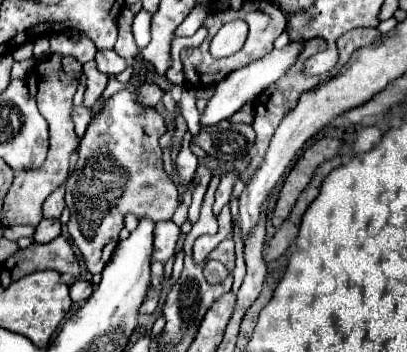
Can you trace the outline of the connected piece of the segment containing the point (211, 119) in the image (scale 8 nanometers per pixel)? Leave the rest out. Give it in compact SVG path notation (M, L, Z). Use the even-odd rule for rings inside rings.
M289 43L285 49L281 49L281 51L273 49L273 51L267 53L263 59L259 59L259 61L247 65L245 69L239 69L239 71L227 75L227 77L217 85L215 95L209 99L205 111L201 113L201 127L213 127L213 125L217 125L219 121L229 119L229 117L231 117L235 111L239 111L245 103L253 101L261 91L267 89L267 85L271 85L271 83L275 83L279 77L283 77L283 73L291 67L291 63L293 63L295 57L301 53L301 49L303 49L303 43Z

